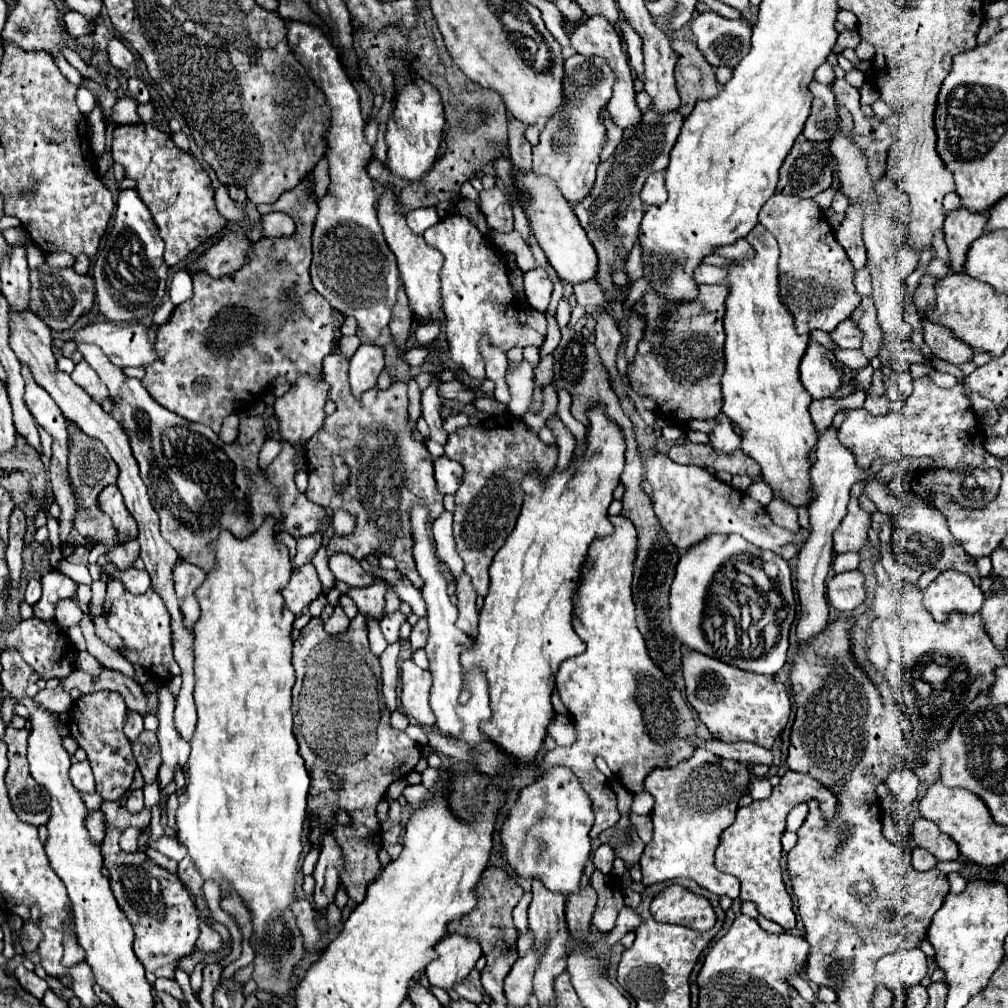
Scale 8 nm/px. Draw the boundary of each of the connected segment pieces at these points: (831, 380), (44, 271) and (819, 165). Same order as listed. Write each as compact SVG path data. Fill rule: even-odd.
M811 343L801 359L801 383L813 399L829 397L841 387L843 367L837 367L835 353L819 343Z
M41 263L39 267L31 269L29 281L31 281L29 309L37 313L41 321L49 325L49 329L55 329L55 331L71 329L83 313L87 315L93 309L95 287L89 275L77 275L73 269L53 269L47 263Z
M799 137L779 169L777 193L813 197L831 185L833 169L835 159L827 141L815 143Z

